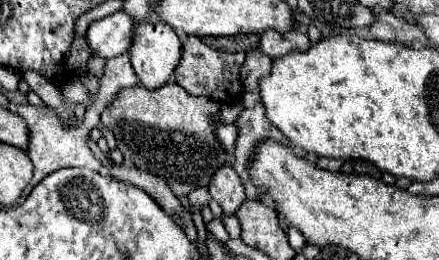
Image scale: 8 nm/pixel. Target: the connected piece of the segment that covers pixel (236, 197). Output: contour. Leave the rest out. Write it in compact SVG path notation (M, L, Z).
M224 165L216 171L208 189L212 199L216 199L222 205L224 215L234 215L244 203L244 185L230 165Z

